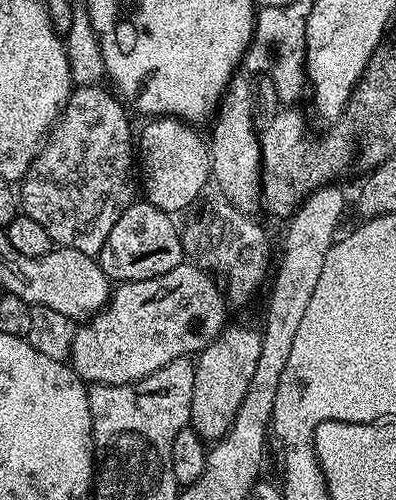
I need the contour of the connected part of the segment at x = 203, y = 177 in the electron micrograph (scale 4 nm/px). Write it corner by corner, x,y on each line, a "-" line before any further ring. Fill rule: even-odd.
161,117
151,118
142,129
139,130
136,153
138,156
138,169
142,171
143,198
154,207
158,207
163,213
176,215
176,212
184,210
198,197
200,191
211,180
211,158
208,156
207,144
204,139
193,130
191,124
181,118

